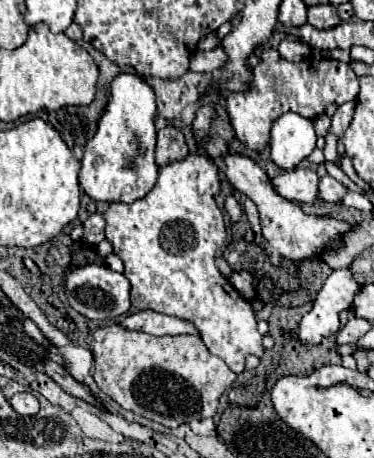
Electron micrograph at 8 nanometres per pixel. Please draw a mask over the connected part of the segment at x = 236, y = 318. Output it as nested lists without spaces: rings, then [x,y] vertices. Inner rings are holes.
[[[190,154],[182,162],[172,162],[160,168],[156,186],[142,198],[132,204],[114,202],[104,212],[106,218],[106,238],[114,244],[114,254],[124,262],[124,276],[130,280],[130,300],[138,310],[156,310],[160,314],[176,316],[188,320],[200,332],[206,348],[222,358],[228,368],[236,374],[246,370],[246,356],[254,354],[262,358],[262,334],[256,328],[256,312],[248,300],[222,276],[216,268],[214,254],[226,240],[226,226],[222,212],[214,200],[218,194],[218,168],[204,156]]]

